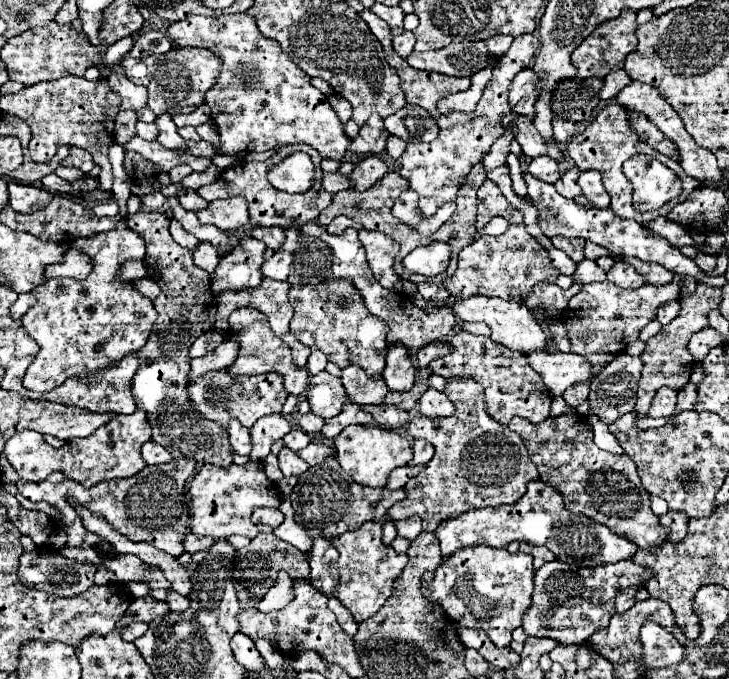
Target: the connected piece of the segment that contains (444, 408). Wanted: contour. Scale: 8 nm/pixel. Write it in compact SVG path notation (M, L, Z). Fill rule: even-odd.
M430 388L430 390L422 396L422 400L420 400L420 404L418 404L418 410L420 410L424 416L428 416L428 418L444 418L444 416L452 416L452 414L454 414L454 406L452 406L452 402L446 398L446 394L444 394L444 392L438 392L438 390L434 390L434 388Z

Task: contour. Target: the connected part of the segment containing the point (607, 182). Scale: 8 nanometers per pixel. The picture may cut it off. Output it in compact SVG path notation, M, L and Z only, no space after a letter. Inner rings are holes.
M616 102L608 104L608 106L596 116L596 120L594 120L592 124L588 124L588 128L586 128L582 134L572 136L572 140L568 140L568 156L576 162L576 166L578 166L580 170L598 170L598 172L602 174L604 188L606 188L606 192L608 192L610 198L612 198L610 208L616 212L616 216L620 216L620 218L632 218L632 220L636 220L638 224L646 224L646 222L650 222L650 220L654 220L654 218L658 218L658 216L668 216L668 212L670 212L676 204L684 202L684 200L688 198L688 194L700 186L700 182L696 182L694 178L688 178L688 176L682 172L682 166L680 166L678 162L674 162L674 160L670 160L668 156L656 152L654 148L648 148L648 144L638 142L638 140L636 140L636 134L632 132L632 128L630 128L630 124L628 124L626 110L624 110L620 104L616 104ZM634 154L648 154L648 156L660 160L662 164L666 164L666 166L682 180L682 194L676 196L676 198L672 198L670 202L666 202L666 204L664 204L662 208L658 208L658 210L652 210L652 212L636 212L636 210L632 208L632 186L630 186L630 180L628 180L628 178L624 176L624 172L622 172L622 164L624 164L630 156L634 156Z

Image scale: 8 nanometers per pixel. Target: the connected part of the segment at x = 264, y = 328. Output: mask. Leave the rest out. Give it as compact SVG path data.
M240 308L240 310L236 310L236 312L230 314L228 322L230 322L230 330L226 332L226 336L228 338L236 338L236 342L240 344L240 354L236 358L236 364L232 364L232 368L226 368L228 372L238 372L238 374L280 372L284 376L284 388L286 388L288 394L300 396L306 390L306 386L308 386L308 370L294 366L288 344L284 344L270 330L268 318L264 314L256 312L254 308Z

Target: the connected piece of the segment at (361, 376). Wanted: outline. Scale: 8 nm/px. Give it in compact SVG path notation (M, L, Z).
M346 366L342 370L342 382L346 394L356 404L382 404L388 394L386 382L370 378L360 366Z

